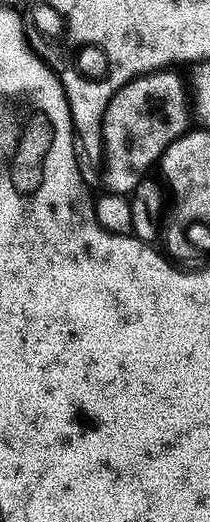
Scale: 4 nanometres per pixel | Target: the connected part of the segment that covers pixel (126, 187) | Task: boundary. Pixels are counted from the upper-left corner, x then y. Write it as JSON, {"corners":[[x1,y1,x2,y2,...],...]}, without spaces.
{"corners":[[162,70,151,72,147,76,138,76,130,84,124,84,117,93,109,98,109,105,100,120,100,143,105,148,105,168,109,171,108,191,131,194,138,188,142,180,146,179,149,167,156,165,167,146,175,142,180,136,185,135,190,127,191,104,187,99,185,88,176,71]]}

